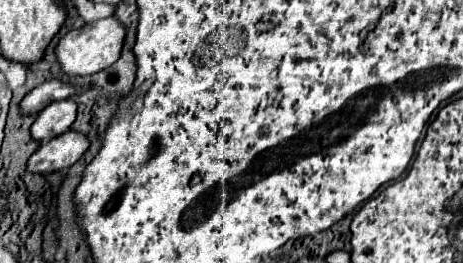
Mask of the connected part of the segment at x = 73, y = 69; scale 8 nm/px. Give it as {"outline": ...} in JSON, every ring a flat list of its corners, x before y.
{"outline":[[115,17,99,19,99,21,91,23,91,25,69,31,57,43,55,57,57,57,57,61,61,65,61,71,65,75,69,75,69,77,87,77,87,75,99,73,101,69,107,69,109,65,113,65,119,59,123,39,125,39,125,27]]}

